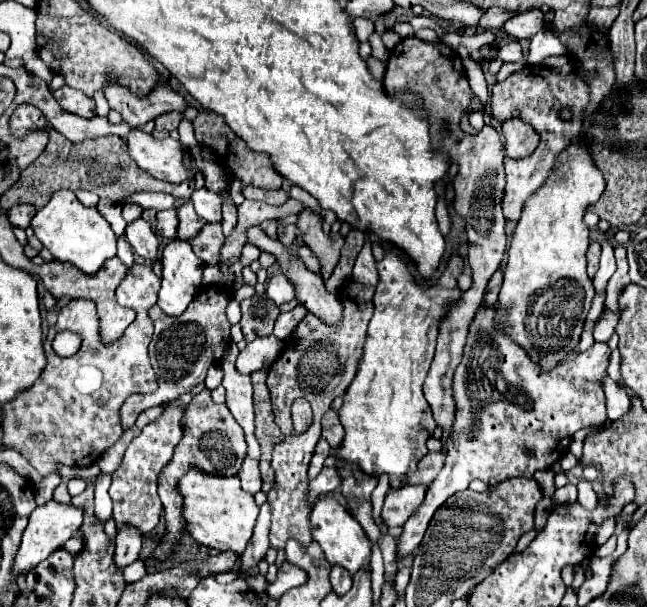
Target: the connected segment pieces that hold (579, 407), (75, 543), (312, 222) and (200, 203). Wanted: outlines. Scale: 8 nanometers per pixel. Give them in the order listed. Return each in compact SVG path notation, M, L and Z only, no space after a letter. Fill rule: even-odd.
M497 302L491 306L483 304L469 326L467 342L463 348L463 362L457 366L453 376L455 420L447 436L447 454L443 460L443 470L429 486L425 502L415 510L411 520L407 520L407 524L403 526L403 534L397 544L397 560L409 556L419 546L435 510L453 494L467 490L471 480L497 484L513 476L533 478L537 470L551 468L555 462L563 458L561 454L569 452L571 438L577 430L587 426L599 426L607 420L603 378L607 376L611 348L607 344L595 342L589 350L585 350L583 354L577 354L577 358L563 360L553 370L541 372L539 364L533 364L527 352L519 344L515 344L511 336L499 332L499 326L495 322L497 308L499 308Z
M77 534L77 536L73 536L73 538L69 538L67 542L65 542L65 546L63 546L67 552L71 552L73 556L77 556L77 554L81 554L81 550L85 548L85 540L81 538L81 534Z
M305 208L299 214L297 228L299 228L301 240L305 242L305 246L309 246L311 252L319 258L321 278L327 280L331 276L331 272L335 270L337 262L339 262L339 250L341 250L341 246L343 246L345 240L339 234L327 236L321 230L321 222L323 222L323 218L319 218L317 214L313 214L311 210Z
M207 188L195 190L191 196L197 214L207 222L221 222L221 198L215 192L207 192Z

